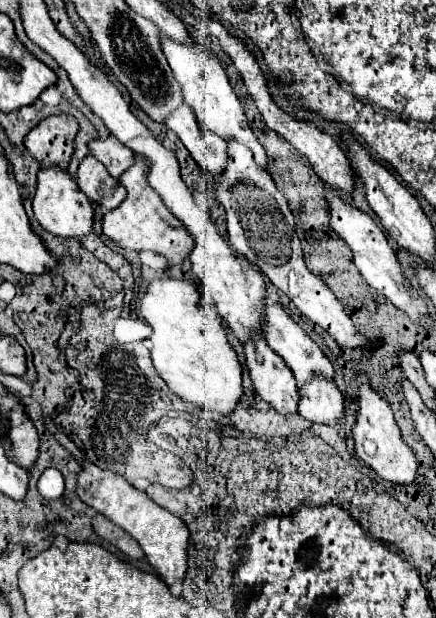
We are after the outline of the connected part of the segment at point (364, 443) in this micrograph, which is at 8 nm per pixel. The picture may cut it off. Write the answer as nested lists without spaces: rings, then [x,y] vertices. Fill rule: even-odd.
[[[356,373],[356,385],[358,385],[358,419],[352,429],[354,443],[356,443],[356,455],[384,481],[394,483],[394,485],[410,485],[416,481],[416,471],[418,463],[412,453],[412,449],[404,443],[400,429],[394,421],[390,405],[370,389],[368,377],[364,373]]]

